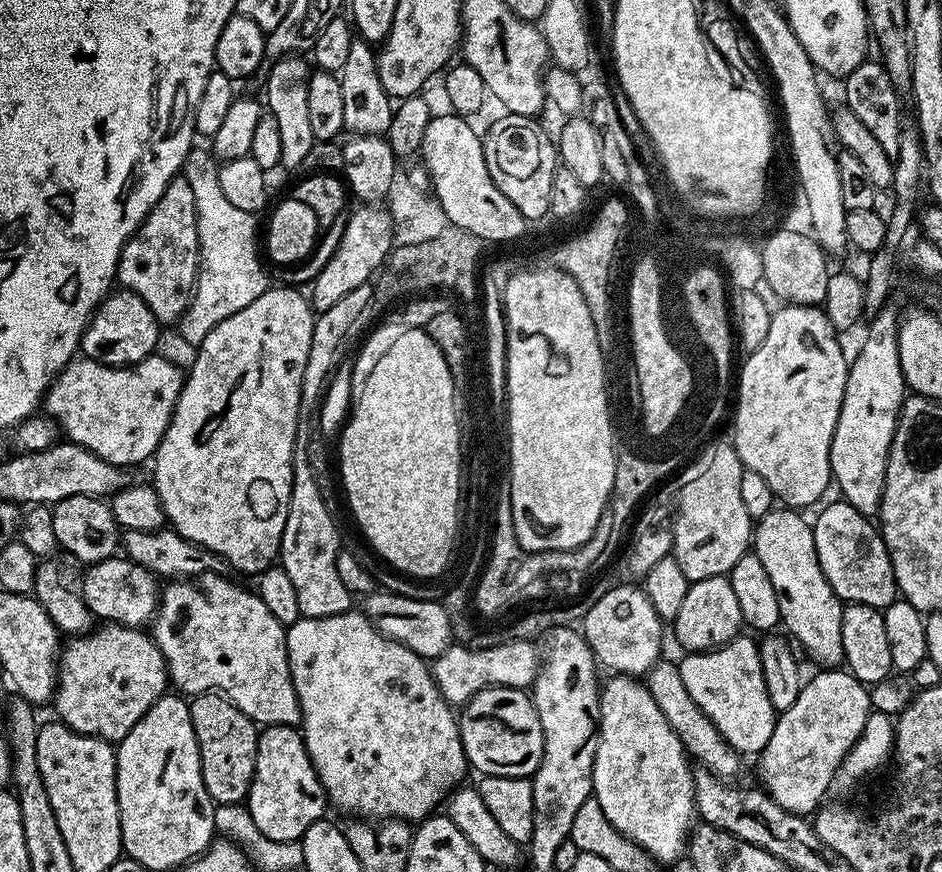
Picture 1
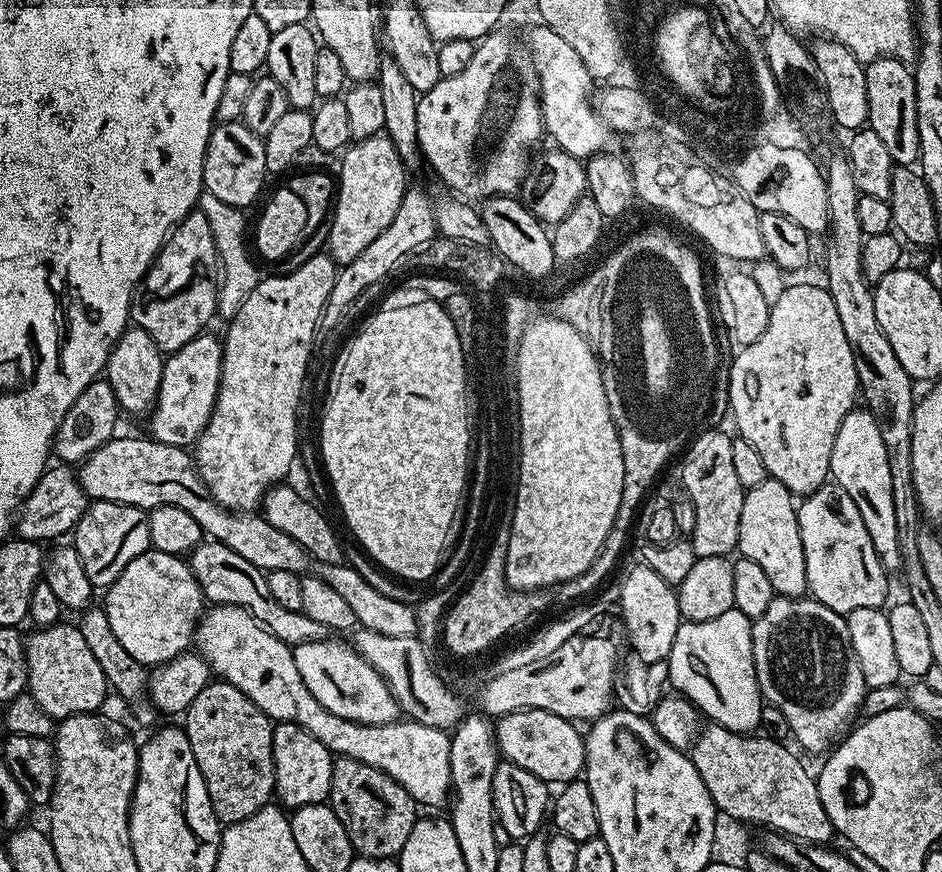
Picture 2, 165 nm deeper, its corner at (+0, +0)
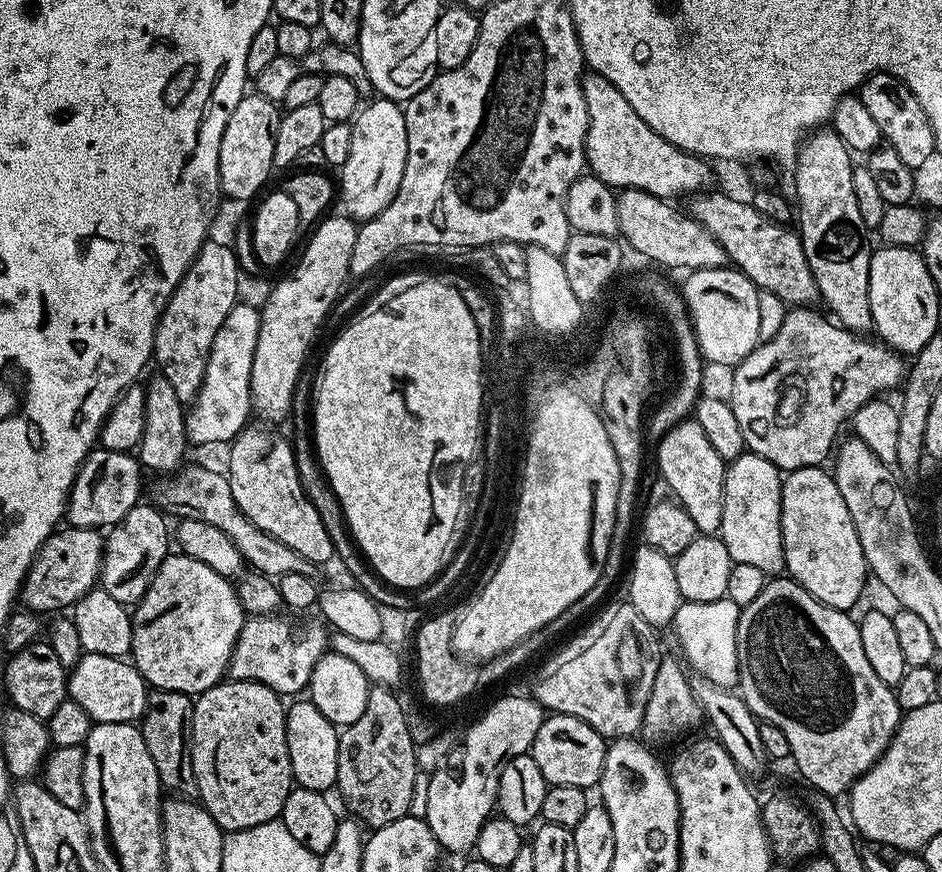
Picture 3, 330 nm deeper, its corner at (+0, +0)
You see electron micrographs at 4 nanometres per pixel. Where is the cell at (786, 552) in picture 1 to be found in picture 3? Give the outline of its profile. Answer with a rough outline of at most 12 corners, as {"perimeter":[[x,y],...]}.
{"perimeter":[[745,450],[724,469],[733,564],[785,571],[782,473]]}

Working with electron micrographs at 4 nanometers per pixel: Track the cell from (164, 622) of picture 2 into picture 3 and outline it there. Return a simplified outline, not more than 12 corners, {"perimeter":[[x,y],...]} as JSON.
{"perimeter":[[165,556],[130,613],[130,660],[193,698],[246,619],[233,581]]}

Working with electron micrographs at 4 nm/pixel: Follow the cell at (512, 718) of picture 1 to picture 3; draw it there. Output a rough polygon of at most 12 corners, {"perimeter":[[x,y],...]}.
{"perimeter":[[578,718],[544,719],[530,749],[549,785],[599,785],[605,737]]}

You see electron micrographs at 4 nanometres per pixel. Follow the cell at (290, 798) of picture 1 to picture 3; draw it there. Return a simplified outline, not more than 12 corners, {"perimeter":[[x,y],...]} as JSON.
{"perimeter":[[311,699],[287,705],[292,779],[327,793],[340,732]]}

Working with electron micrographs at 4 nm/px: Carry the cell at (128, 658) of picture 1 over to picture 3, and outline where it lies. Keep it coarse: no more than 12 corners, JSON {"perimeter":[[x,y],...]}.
{"perimeter":[[251,615],[227,675],[281,696],[307,689],[330,636]]}

